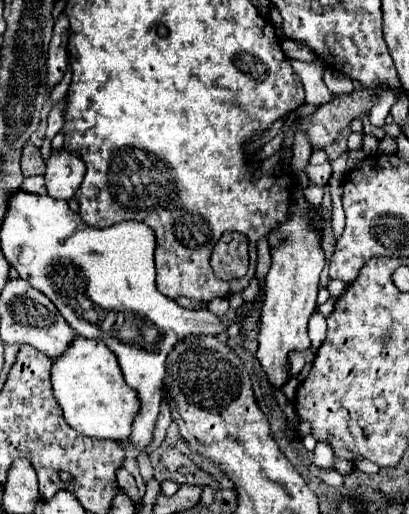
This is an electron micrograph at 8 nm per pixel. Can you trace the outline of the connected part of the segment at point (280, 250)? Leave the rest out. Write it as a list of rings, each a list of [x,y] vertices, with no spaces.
[[[296,194],[290,216],[282,224],[280,230],[268,234],[268,240],[272,244],[272,266],[264,282],[264,302],[262,302],[262,314],[260,314],[260,326],[258,326],[258,360],[268,376],[268,382],[272,388],[282,390],[282,386],[290,380],[290,366],[288,366],[288,354],[294,350],[308,350],[310,338],[308,338],[308,320],[316,310],[316,294],[318,294],[318,278],[324,268],[324,252],[320,246],[320,238],[312,228],[308,228],[308,212],[314,206],[304,202],[302,194]]]

